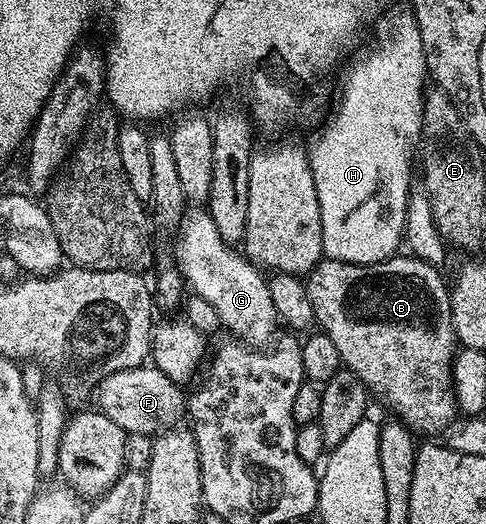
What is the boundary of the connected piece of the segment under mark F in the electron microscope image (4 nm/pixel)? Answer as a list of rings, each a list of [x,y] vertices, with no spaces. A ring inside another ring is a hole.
[[[142,365],[111,373],[96,384],[96,410],[103,412],[119,429],[129,435],[156,436],[165,430],[182,422],[187,411],[187,395],[178,384],[173,383],[166,373],[154,365]]]

